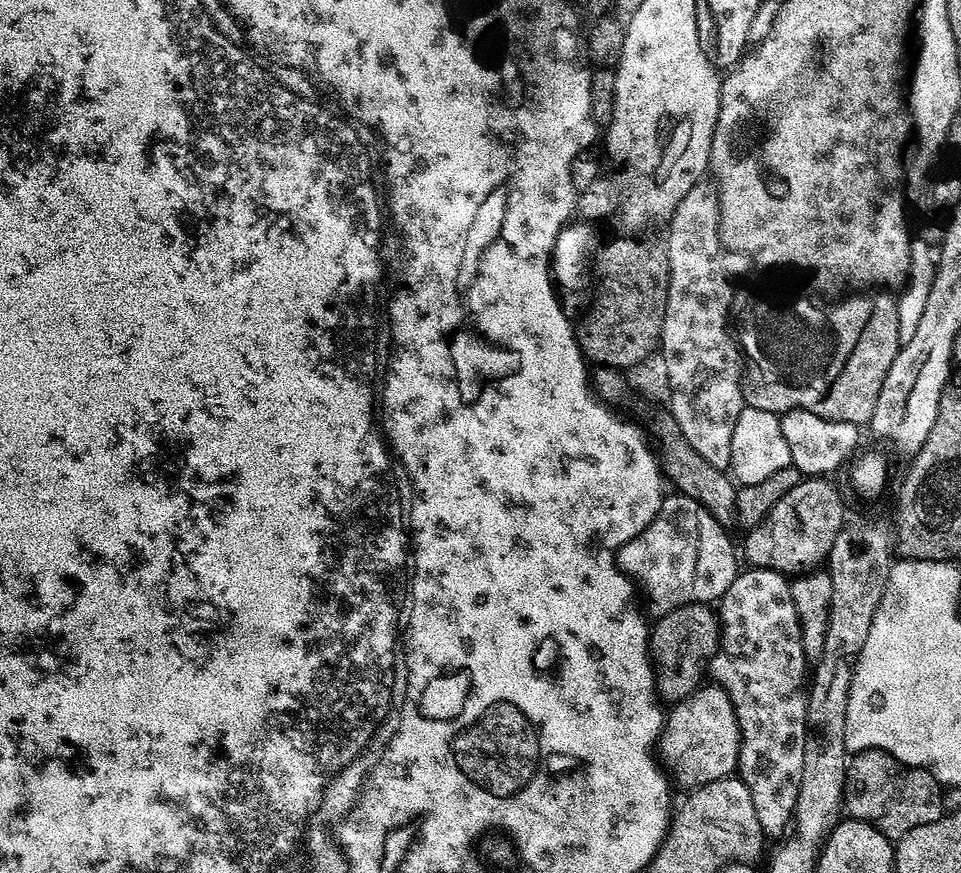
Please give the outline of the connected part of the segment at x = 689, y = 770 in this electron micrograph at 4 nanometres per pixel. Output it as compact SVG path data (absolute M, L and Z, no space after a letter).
M704 682L684 700L675 701L667 713L658 752L674 776L676 771L677 778L687 786L733 775L740 762L740 726L726 690L716 682Z

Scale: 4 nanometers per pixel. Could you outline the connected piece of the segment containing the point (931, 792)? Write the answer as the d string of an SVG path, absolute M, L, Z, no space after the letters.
M885 752L855 753L844 774L843 807L847 815L874 826L889 838L899 838L916 826L924 826L944 816L943 794L941 784L925 768L910 768Z

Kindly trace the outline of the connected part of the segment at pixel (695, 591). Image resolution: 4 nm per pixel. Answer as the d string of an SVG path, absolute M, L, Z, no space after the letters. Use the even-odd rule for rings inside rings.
M679 494L665 495L662 506L658 510L658 514L649 524L641 530L634 538L630 538L630 542L626 542L617 553L617 563L623 569L626 576L630 577L641 589L642 587L648 591L648 596L656 604L664 604L668 608L677 608L680 604L712 604L719 601L721 596L726 594L726 590L730 590L730 582L734 582L734 578L738 575L738 567L736 568L736 556L738 560L738 552L732 549L732 540L728 537L729 533L722 527L718 521L713 518L698 502L694 502L694 498L689 496L681 496Z

